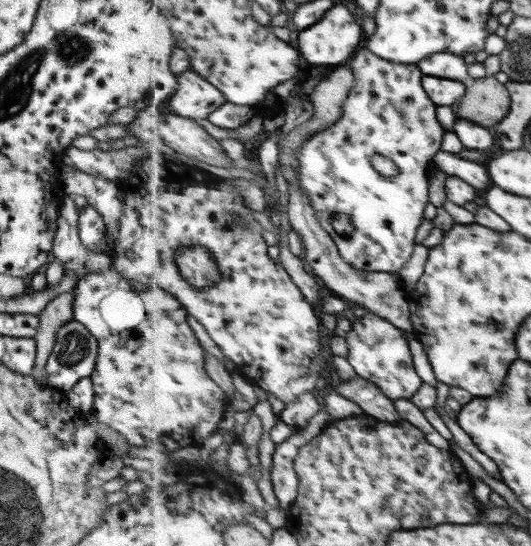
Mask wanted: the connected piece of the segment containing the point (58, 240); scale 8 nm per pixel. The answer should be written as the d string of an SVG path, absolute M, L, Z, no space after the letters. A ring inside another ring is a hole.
M63 194L58 208L58 217L56 218L56 229L51 243L50 261L62 263L63 273L72 272L77 275L77 279L90 272L103 272L111 269L111 259L108 255L101 253L92 253L87 251L80 243L77 236L77 217L78 209L72 202L73 196Z

